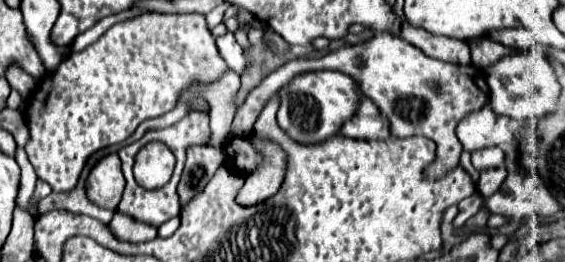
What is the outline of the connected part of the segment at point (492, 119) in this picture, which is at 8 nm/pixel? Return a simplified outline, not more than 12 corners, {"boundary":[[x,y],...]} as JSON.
{"boundary":[[490,105],[456,129],[464,151],[514,143],[510,119]]}

